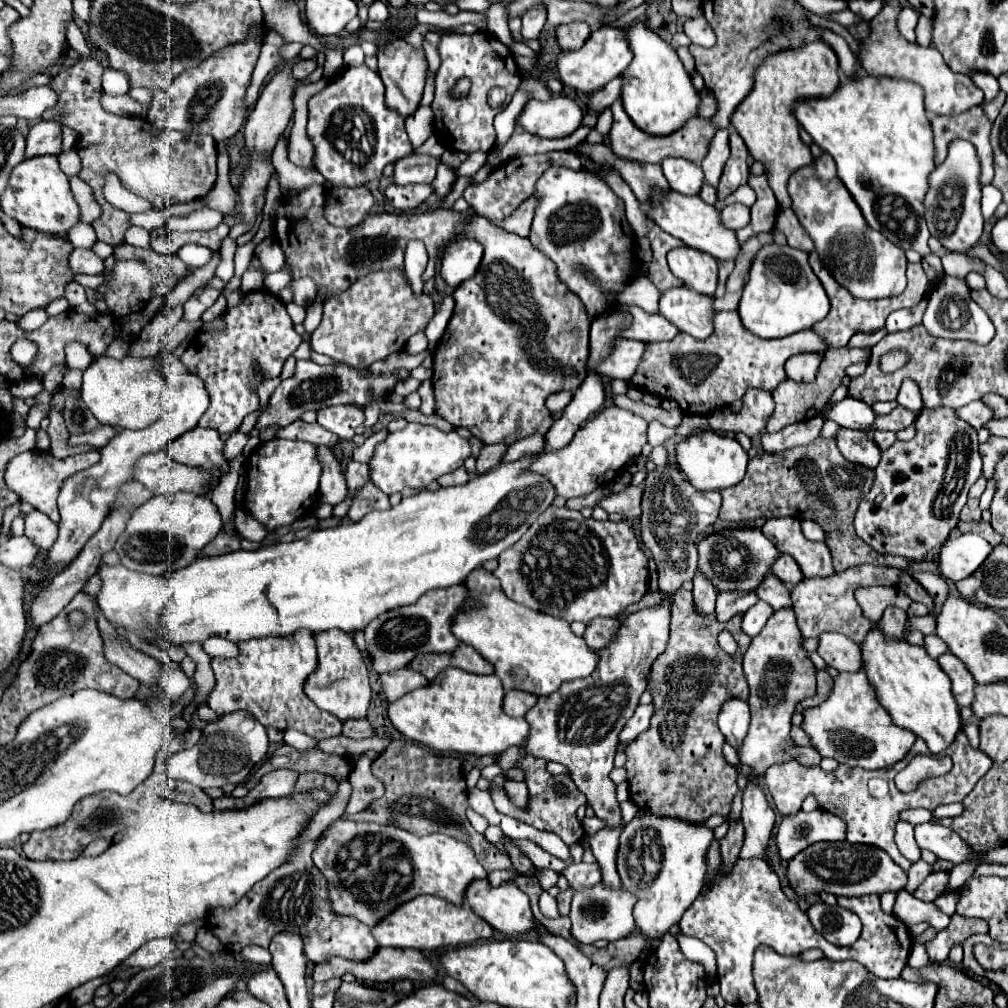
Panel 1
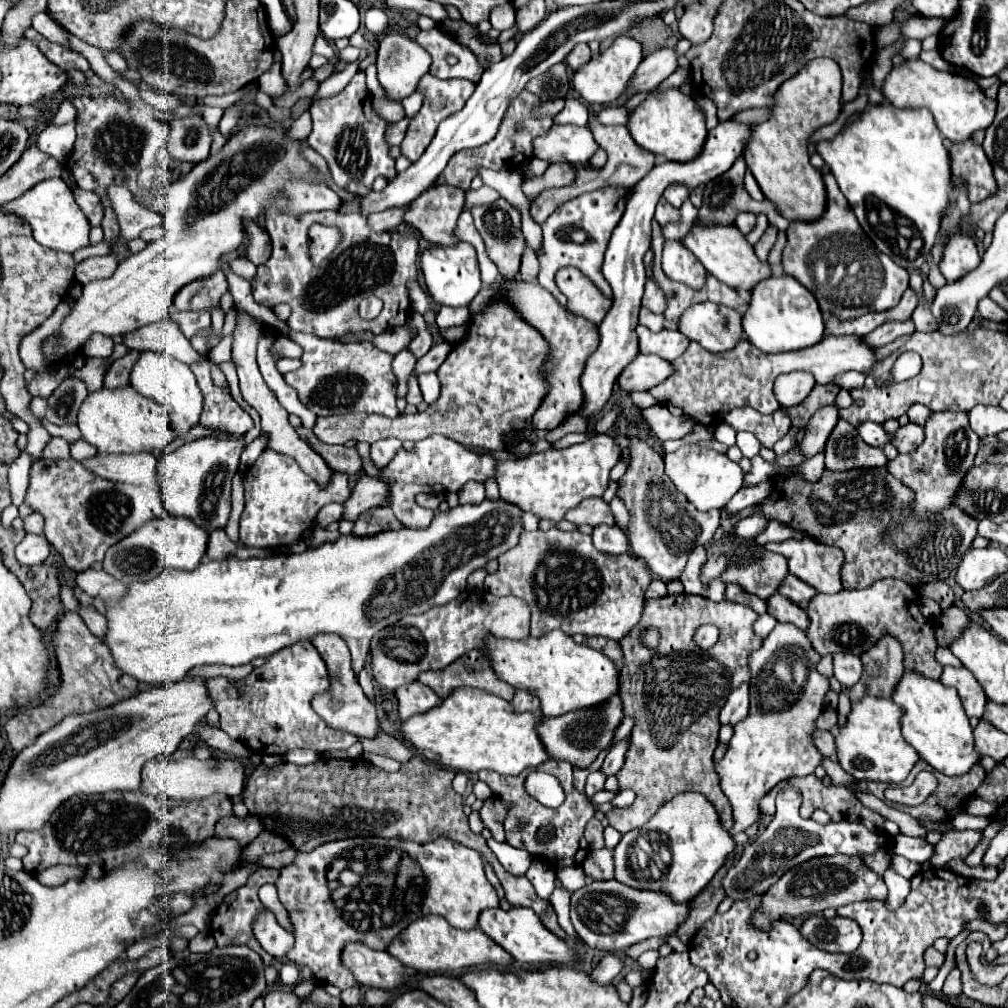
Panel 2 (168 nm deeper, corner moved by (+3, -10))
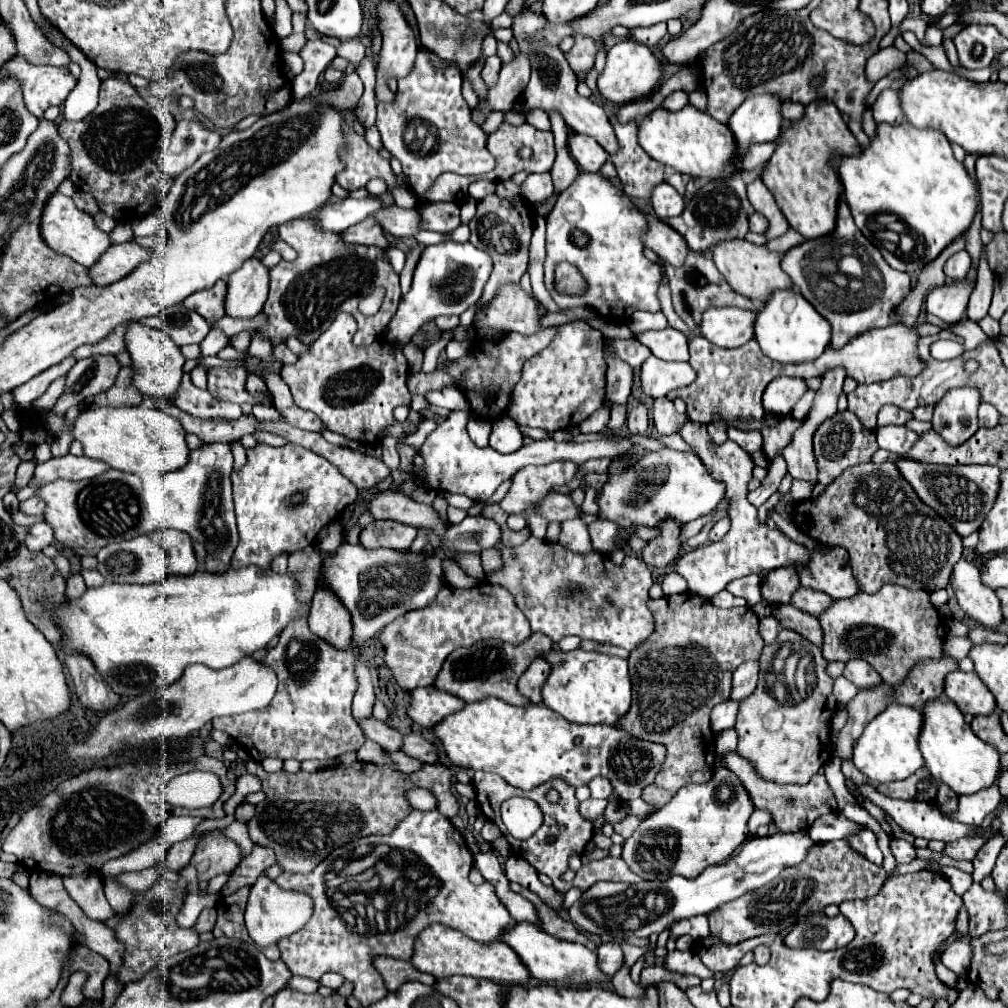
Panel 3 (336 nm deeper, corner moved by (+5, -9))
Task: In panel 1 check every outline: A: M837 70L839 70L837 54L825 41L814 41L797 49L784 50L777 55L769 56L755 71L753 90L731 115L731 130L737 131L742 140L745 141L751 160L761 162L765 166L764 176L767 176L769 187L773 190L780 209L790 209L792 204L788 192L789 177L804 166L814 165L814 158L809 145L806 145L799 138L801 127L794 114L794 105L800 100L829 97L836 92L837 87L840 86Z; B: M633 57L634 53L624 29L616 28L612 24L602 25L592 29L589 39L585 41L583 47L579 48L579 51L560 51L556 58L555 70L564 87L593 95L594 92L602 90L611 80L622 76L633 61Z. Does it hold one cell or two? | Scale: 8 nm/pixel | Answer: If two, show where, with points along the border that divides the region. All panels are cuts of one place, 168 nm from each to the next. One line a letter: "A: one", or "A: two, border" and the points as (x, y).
A: one
B: one

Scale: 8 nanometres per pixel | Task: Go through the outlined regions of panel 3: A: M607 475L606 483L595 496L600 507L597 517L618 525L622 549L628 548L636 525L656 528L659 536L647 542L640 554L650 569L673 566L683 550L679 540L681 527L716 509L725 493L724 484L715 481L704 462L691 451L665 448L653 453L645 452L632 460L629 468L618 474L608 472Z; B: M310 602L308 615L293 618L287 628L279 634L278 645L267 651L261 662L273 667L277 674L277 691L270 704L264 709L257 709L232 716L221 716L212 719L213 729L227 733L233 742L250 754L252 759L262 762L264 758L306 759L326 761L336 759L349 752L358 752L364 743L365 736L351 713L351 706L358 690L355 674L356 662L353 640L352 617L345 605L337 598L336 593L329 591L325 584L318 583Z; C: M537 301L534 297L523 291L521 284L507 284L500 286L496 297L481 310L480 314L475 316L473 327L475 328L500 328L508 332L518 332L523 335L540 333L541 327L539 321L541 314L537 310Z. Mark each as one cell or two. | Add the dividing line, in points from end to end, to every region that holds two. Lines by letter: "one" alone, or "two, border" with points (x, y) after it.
A: two, border (681, 526), (672, 519), (667, 519), (660, 522), (656, 528)
B: two, border (307, 615), (308, 627), (315, 634), (337, 648), (351, 647)
C: one

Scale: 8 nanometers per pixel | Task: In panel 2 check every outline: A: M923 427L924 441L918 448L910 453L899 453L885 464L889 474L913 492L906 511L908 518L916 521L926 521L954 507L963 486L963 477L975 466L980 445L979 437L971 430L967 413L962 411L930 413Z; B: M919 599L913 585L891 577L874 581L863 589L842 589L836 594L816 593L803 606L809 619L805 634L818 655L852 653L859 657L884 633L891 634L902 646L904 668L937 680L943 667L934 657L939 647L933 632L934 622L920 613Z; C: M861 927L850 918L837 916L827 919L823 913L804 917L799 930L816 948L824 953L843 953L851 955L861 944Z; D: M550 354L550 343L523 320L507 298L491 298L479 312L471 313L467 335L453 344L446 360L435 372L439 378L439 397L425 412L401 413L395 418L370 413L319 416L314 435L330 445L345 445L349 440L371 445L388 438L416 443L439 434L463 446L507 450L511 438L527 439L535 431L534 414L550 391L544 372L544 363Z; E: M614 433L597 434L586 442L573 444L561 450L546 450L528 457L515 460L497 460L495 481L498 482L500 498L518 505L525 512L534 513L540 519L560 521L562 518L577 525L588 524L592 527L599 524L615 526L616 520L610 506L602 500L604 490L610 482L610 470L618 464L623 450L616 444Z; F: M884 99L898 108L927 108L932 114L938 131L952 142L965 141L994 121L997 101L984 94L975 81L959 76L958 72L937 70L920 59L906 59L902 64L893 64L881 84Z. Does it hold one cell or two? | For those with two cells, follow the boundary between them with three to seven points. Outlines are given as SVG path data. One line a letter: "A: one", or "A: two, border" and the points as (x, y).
A: one
B: one
C: one
D: one
E: two, border (600, 497), (583, 499), (564, 517)
F: one

